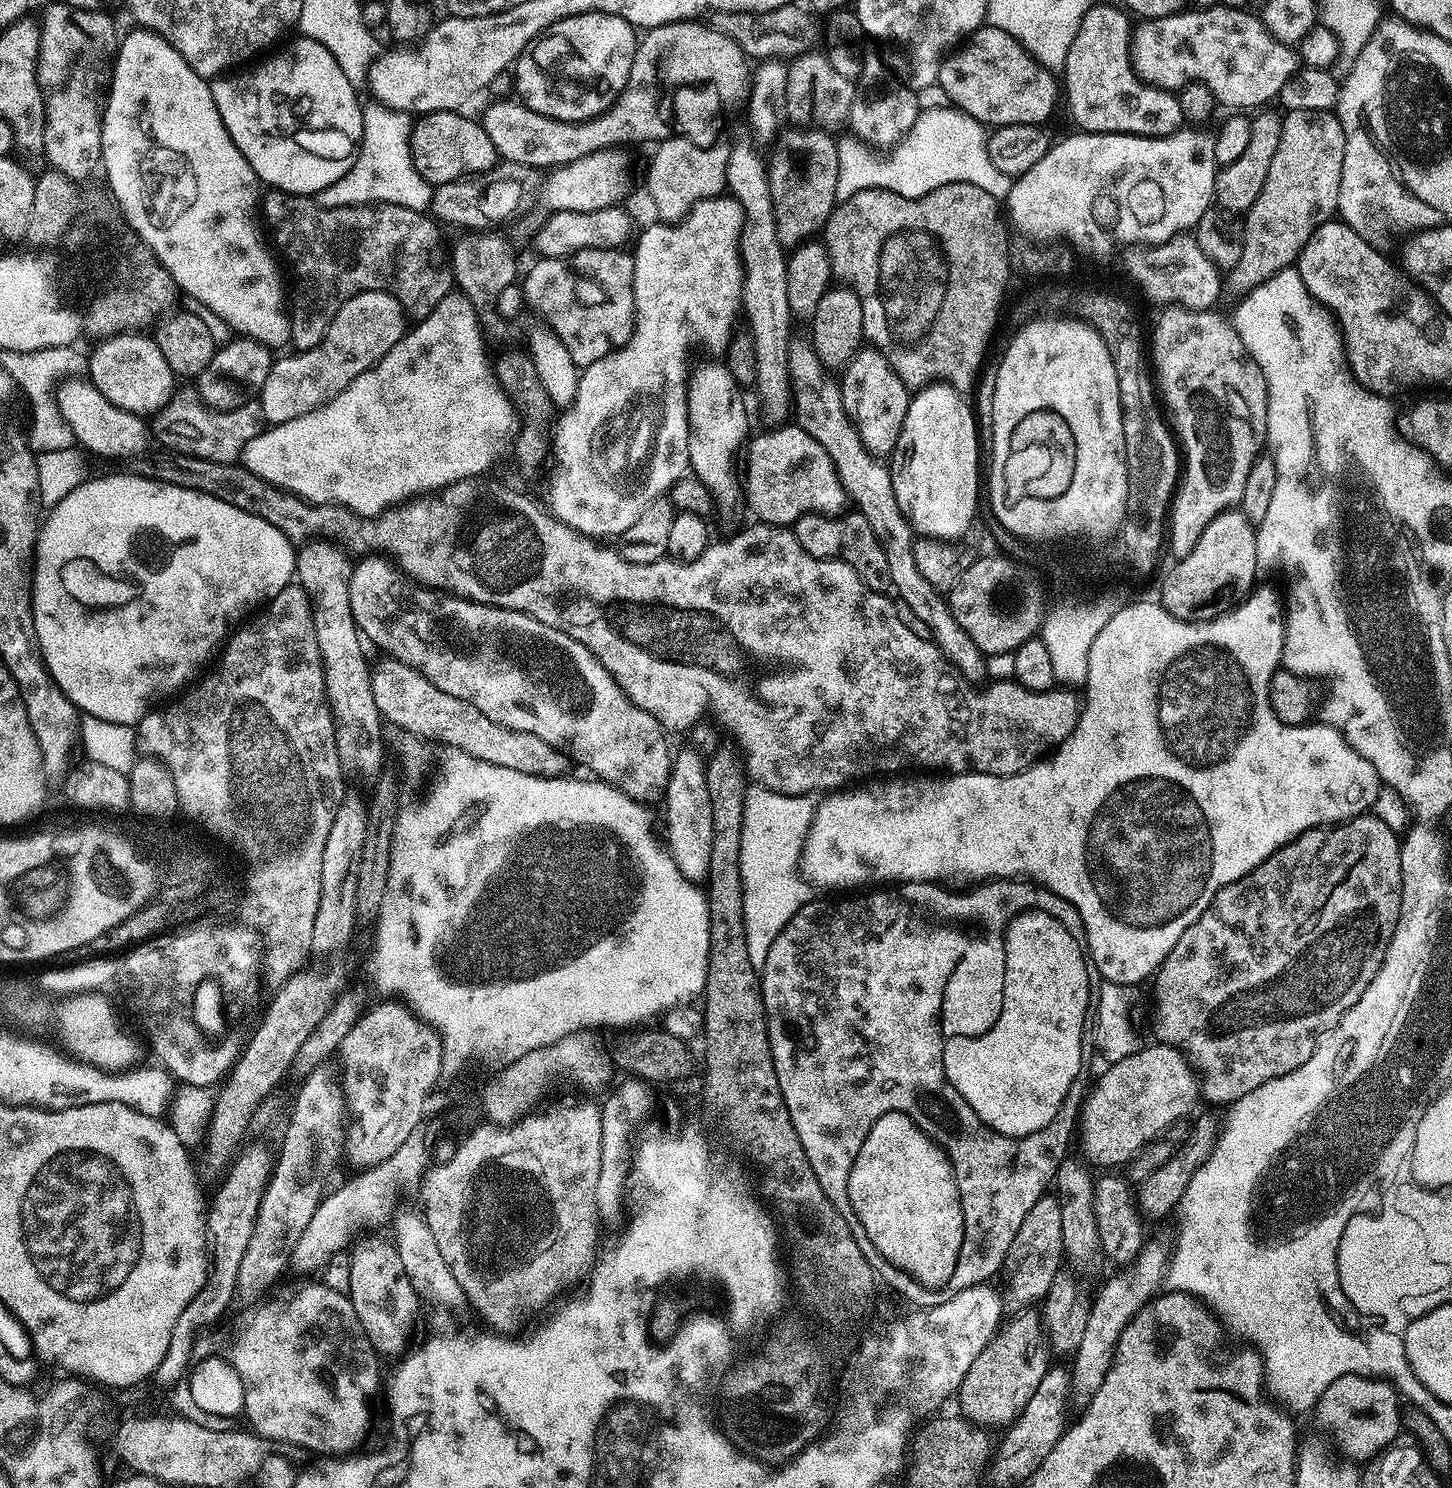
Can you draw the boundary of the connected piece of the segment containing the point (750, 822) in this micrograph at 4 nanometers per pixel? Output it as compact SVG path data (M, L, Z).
M767 790L749 791L744 803L740 869L744 879L744 930L748 935L748 954L753 969L763 969L766 954L774 943L774 938L778 938L786 922L790 922L790 918L794 918L794 914L798 914L798 910L814 898L813 885L801 875L800 856L804 853L804 843L812 820L816 817L817 805L817 801L811 795L787 796L781 792Z

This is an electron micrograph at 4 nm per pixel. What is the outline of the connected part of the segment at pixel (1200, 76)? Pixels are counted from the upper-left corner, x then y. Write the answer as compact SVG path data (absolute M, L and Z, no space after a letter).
M1216 2L1213 8L1206 8L1202 12L1187 12L1181 10L1174 16L1163 16L1157 20L1144 20L1143 23L1135 29L1133 33L1132 43L1132 66L1135 68L1140 79L1147 84L1153 84L1156 88L1166 88L1169 90L1178 90L1182 86L1186 86L1191 80L1201 80L1206 86L1210 86L1210 90L1216 96L1217 101L1221 105L1232 108L1228 110L1248 110L1244 108L1259 109L1267 100L1275 101L1280 95L1280 91L1286 85L1286 82L1297 75L1296 64L1298 65L1298 52L1293 45L1278 42L1278 38L1274 38L1274 34L1270 34L1270 30L1266 30L1263 19L1259 15L1253 14L1251 11L1242 8L1227 8L1222 2Z

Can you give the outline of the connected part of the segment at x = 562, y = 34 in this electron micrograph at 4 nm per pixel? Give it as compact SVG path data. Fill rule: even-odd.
M591 12L558 22L550 34L528 45L514 65L514 92L530 110L555 120L593 120L620 96L630 78L630 66L638 43L637 29L614 14Z

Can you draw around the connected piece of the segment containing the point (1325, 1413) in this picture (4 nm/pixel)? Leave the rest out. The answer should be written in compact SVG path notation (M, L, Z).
M1342 1374L1342 1378L1334 1378L1334 1382L1326 1386L1314 1410L1320 1414L1321 1422L1328 1424L1332 1431L1331 1439L1347 1459L1367 1462L1373 1456L1380 1455L1399 1437L1396 1435L1402 1432L1400 1404L1402 1405L1401 1397L1389 1380L1379 1376Z

